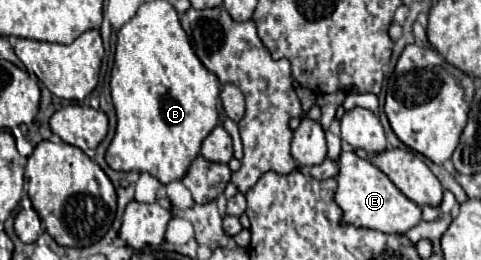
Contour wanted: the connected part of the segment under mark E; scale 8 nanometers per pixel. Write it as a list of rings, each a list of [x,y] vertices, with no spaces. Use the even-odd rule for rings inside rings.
[[[351,149],[343,151],[339,157],[341,173],[337,177],[337,193],[335,203],[343,209],[345,221],[363,227],[363,229],[375,229],[381,233],[407,233],[421,221],[421,207],[407,199],[393,183],[391,179],[377,169],[371,161],[357,157]]]

